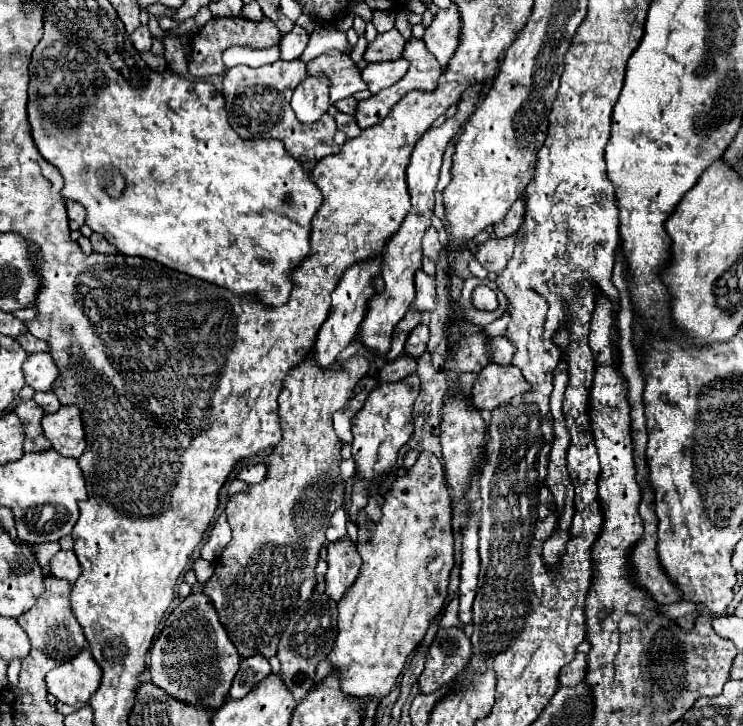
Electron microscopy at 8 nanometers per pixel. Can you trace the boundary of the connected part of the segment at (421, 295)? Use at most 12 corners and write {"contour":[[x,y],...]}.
{"contour":[[416,271],[414,309],[436,309],[436,279]]}

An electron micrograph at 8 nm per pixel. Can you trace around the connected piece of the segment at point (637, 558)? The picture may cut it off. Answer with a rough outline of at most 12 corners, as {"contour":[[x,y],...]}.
{"contour":[[642,489],[644,539],[632,553],[636,579],[662,605],[684,595],[656,555],[652,491]]}

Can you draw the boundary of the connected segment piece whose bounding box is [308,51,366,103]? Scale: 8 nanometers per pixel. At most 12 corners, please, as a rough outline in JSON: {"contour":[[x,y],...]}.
{"contour":[[342,51],[308,63],[310,75],[326,73],[332,103],[366,89],[360,69]]}

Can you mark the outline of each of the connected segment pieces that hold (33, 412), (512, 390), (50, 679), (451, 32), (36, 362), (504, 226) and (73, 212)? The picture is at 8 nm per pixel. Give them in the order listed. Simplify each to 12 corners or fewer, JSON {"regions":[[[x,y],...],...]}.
{"regions":[[[32,399],[20,401],[20,417],[28,439],[42,435],[42,407]],[[488,363],[474,387],[478,409],[494,411],[528,383],[518,367]],[[84,649],[46,675],[62,703],[88,703],[102,671]],[[454,5],[438,11],[424,33],[442,67],[456,51],[460,17]],[[30,353],[22,369],[34,391],[52,391],[58,371],[50,353]],[[524,199],[494,225],[496,237],[514,235],[524,221]],[[66,201],[70,229],[80,229],[86,219],[84,207]]]}

